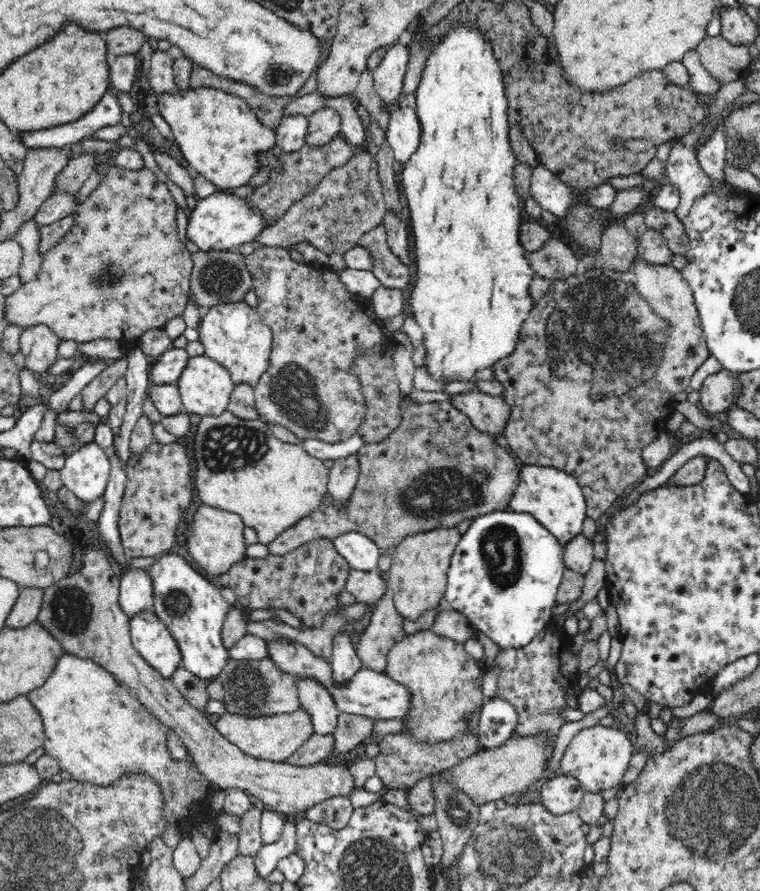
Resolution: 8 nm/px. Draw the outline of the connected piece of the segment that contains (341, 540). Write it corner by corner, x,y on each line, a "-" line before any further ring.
350,532
340,535
332,540
332,544
351,569
362,572
377,570
383,550
364,534

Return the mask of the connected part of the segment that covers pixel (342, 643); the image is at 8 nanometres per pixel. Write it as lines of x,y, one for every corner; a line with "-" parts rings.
338,633
333,640
333,653
329,658
332,667
332,677
336,685
347,685
353,676
363,667
363,662
357,655
357,649
352,645
350,635

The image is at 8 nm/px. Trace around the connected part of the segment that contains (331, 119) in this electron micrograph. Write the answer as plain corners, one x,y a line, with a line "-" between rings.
324,108
308,117
309,127
306,142
312,146
322,146
335,139
341,132
340,113
335,109

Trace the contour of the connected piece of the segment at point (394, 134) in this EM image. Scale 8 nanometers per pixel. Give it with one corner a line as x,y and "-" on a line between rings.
406,105
389,116
385,140
394,153
395,160
405,163
420,146
422,127
416,110

